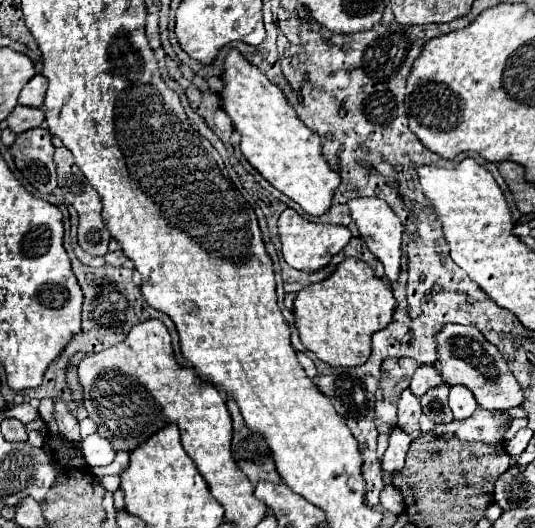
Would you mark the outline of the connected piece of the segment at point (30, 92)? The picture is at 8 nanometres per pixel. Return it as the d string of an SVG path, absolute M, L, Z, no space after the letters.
M34 75L34 79L30 79L26 83L26 87L22 89L18 103L26 105L26 107L42 107L46 89L48 89L48 83L46 83L44 75Z

